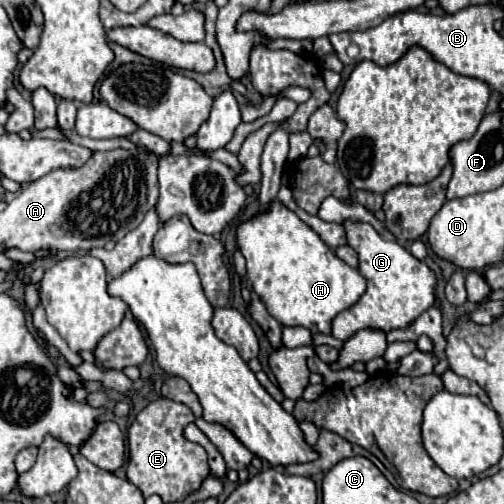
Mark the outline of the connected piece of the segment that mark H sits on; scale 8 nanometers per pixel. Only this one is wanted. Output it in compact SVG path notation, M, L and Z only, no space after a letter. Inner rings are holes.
M279 199L271 203L271 211L263 211L263 215L255 213L251 219L237 225L237 249L247 259L247 281L253 285L253 291L261 297L267 311L279 319L281 325L301 325L307 327L311 333L331 333L333 317L351 307L365 291L365 279L355 267L349 267L341 261L331 247L327 247L307 223L303 223L295 211L283 207Z

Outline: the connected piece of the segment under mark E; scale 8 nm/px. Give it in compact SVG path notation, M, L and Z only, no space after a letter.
M165 397L151 401L129 427L129 463L127 479L141 489L143 497L159 495L163 503L183 501L189 493L197 491L209 475L207 451L183 437L187 423L193 423L195 415L185 403L177 403Z

